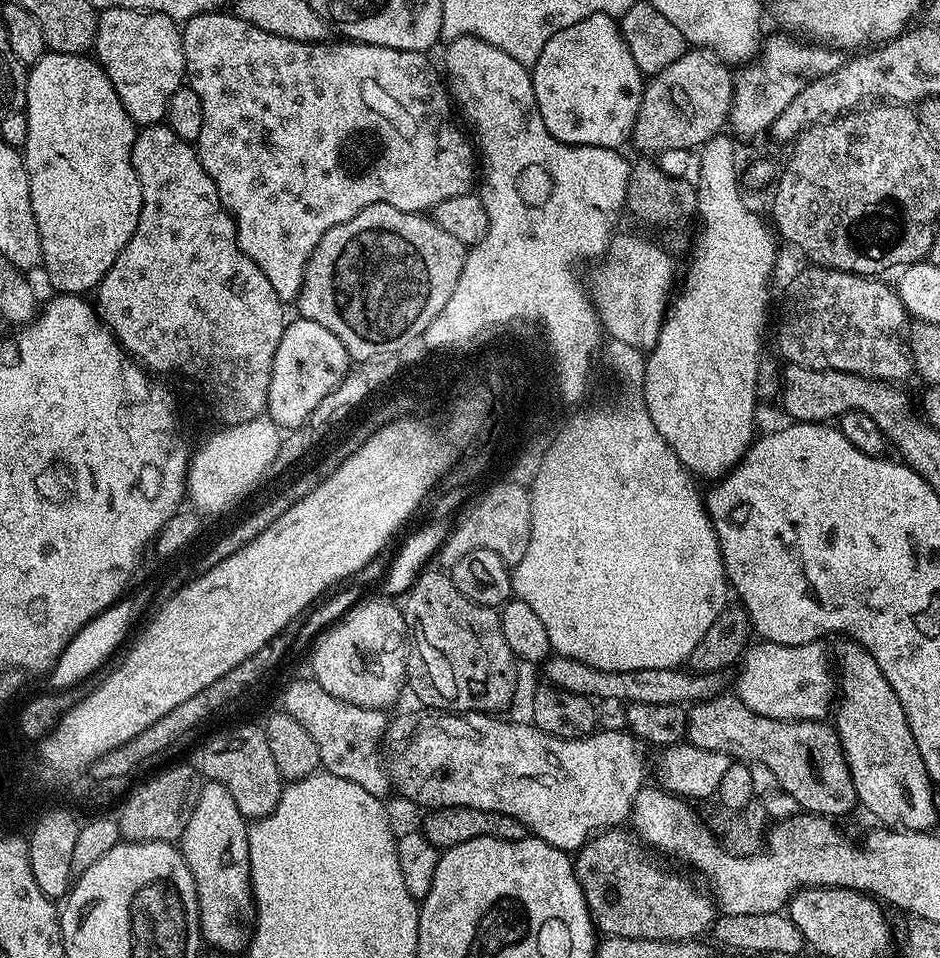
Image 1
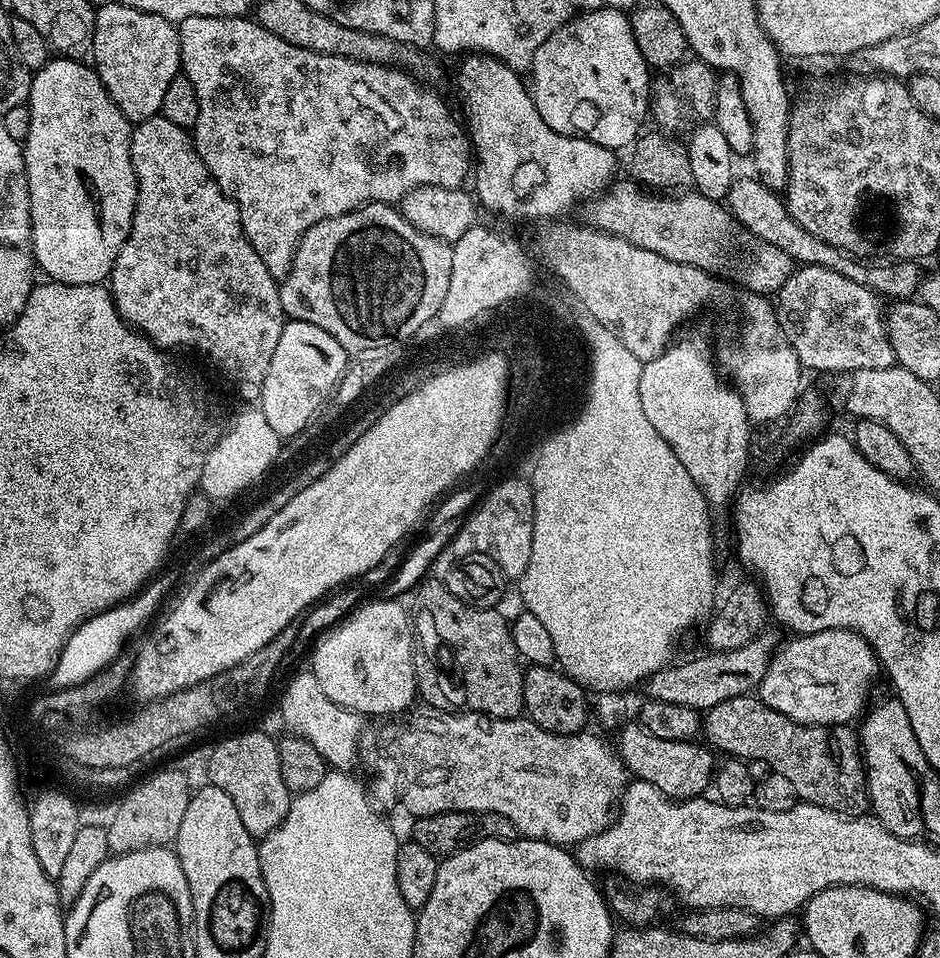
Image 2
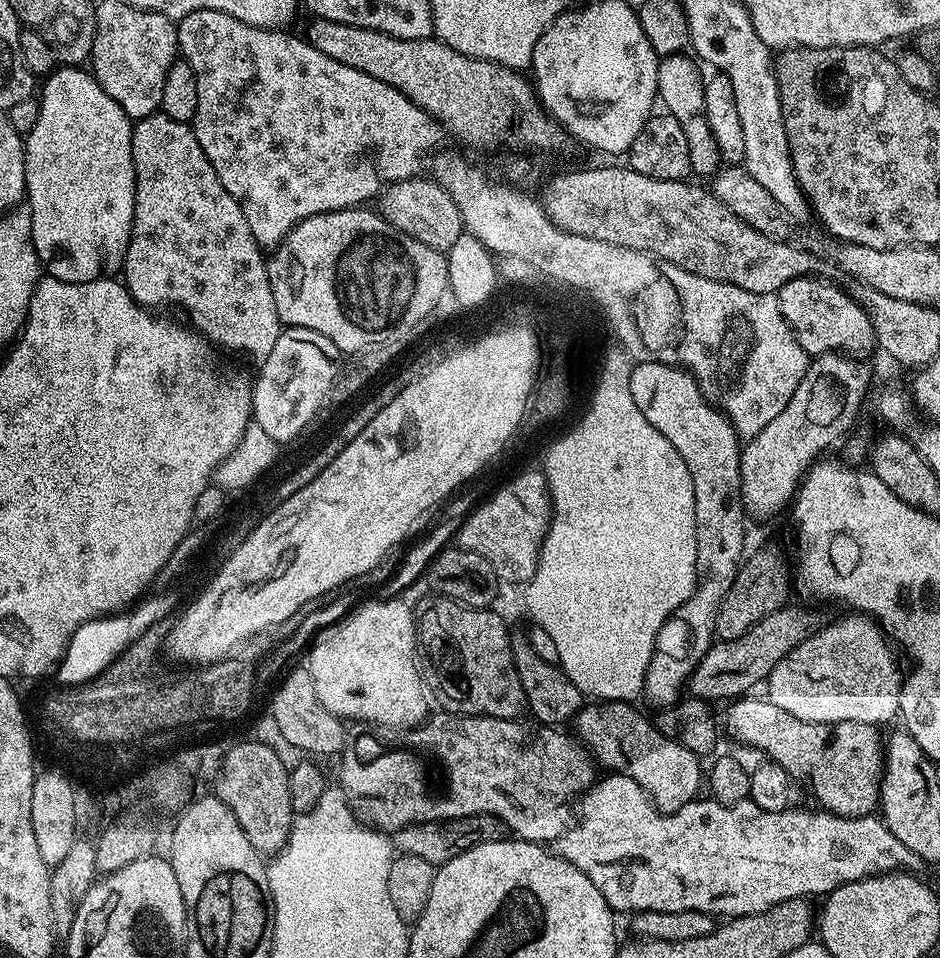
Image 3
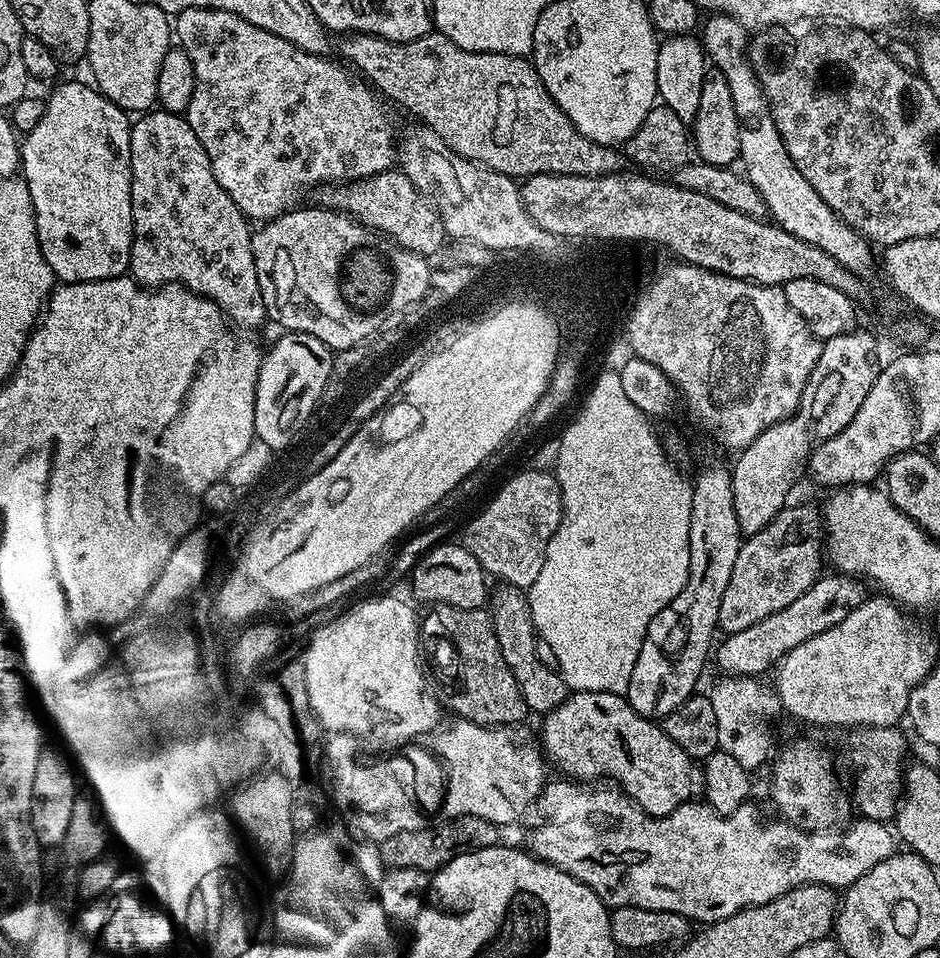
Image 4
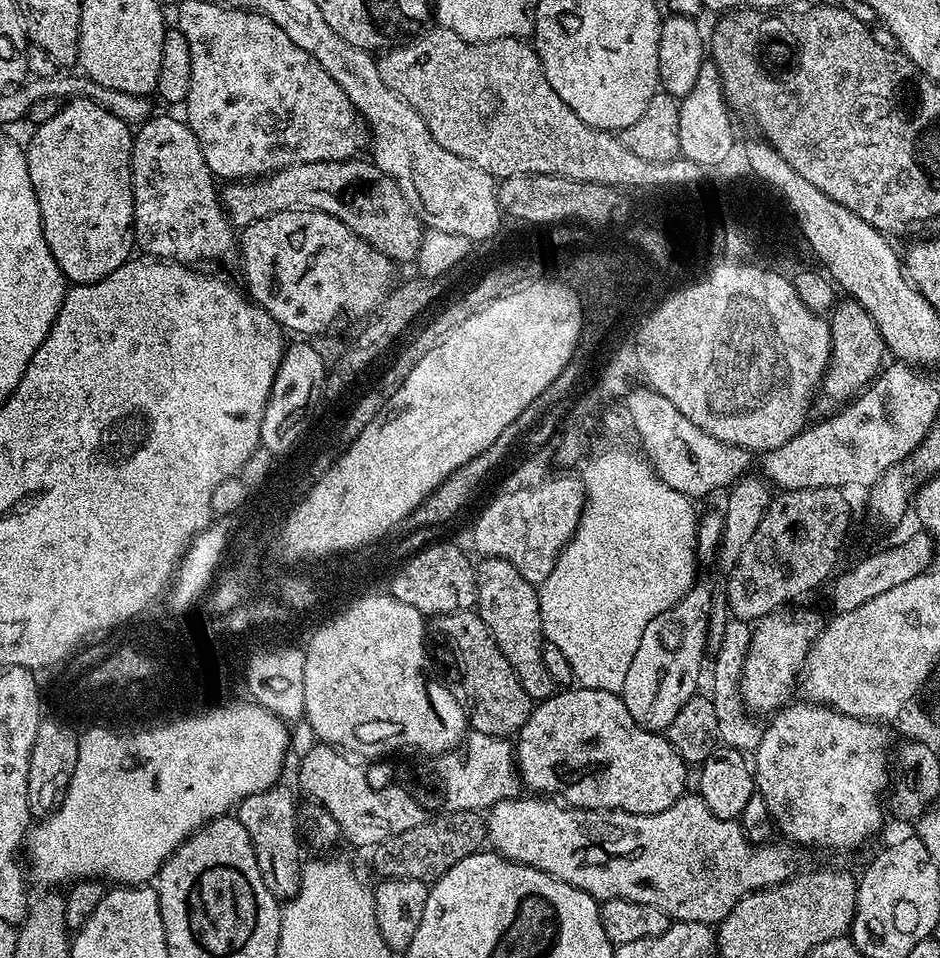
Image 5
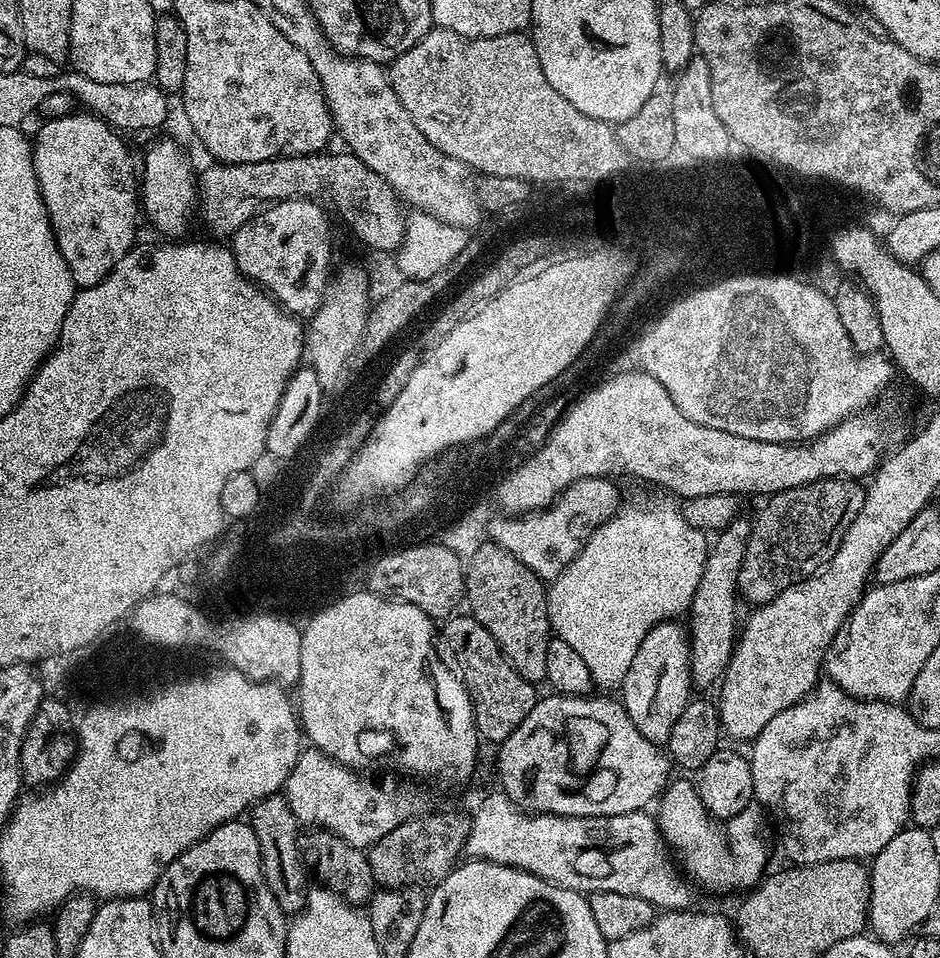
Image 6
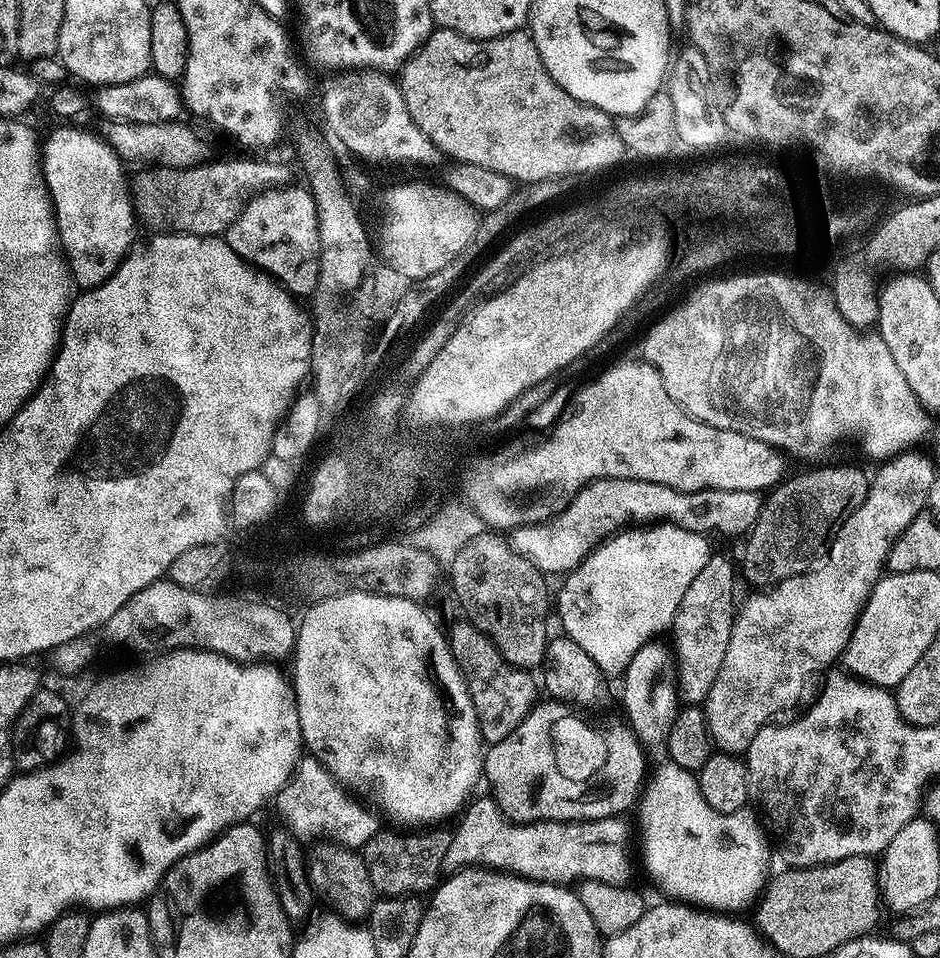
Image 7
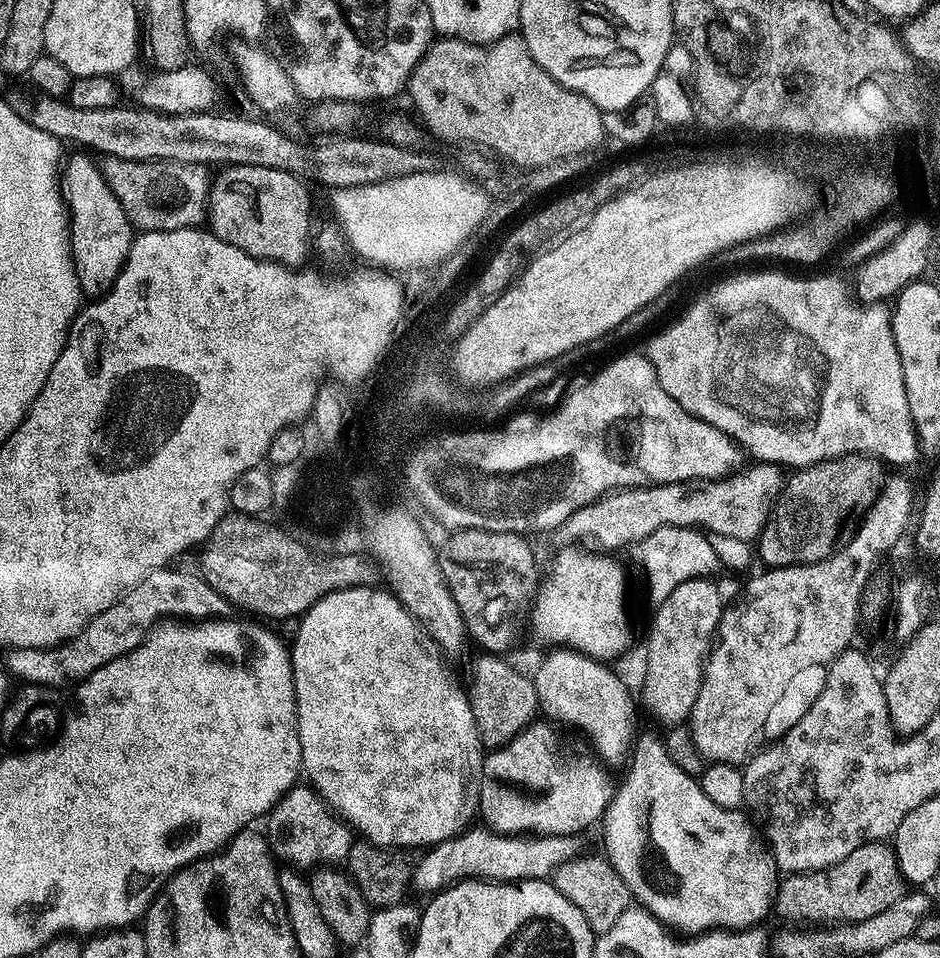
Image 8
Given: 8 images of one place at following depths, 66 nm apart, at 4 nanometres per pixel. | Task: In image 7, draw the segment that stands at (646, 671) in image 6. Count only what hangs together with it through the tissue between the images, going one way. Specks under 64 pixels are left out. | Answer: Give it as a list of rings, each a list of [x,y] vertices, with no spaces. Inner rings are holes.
[[[660,642],[642,646],[642,650],[638,650],[634,658],[630,658],[630,666],[626,666],[622,674],[623,680],[627,727],[631,728],[641,748],[649,753],[663,753],[678,711],[677,673],[673,653],[667,647],[664,649]]]

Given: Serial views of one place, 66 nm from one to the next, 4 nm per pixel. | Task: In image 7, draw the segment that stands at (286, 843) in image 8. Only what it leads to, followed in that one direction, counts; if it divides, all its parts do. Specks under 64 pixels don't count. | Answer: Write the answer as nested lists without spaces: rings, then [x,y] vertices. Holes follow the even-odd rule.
[[[310,754],[296,764],[288,785],[279,792],[274,808],[280,811],[280,820],[285,829],[301,842],[343,842],[348,846],[362,846],[378,831],[376,820],[345,790],[339,781],[318,763]]]

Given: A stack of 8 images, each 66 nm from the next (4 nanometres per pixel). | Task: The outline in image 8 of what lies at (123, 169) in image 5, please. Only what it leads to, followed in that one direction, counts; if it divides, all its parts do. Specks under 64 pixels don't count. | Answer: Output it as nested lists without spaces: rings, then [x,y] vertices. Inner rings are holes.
[[[88,154],[72,156],[63,161],[60,172],[60,195],[64,198],[64,206],[68,213],[68,230],[72,238],[72,261],[78,274],[80,291],[85,297],[99,298],[116,285],[118,274],[124,268],[126,258],[130,254],[130,246],[134,239],[134,229],[126,218],[114,190],[110,188],[104,177],[103,167],[91,160]]]

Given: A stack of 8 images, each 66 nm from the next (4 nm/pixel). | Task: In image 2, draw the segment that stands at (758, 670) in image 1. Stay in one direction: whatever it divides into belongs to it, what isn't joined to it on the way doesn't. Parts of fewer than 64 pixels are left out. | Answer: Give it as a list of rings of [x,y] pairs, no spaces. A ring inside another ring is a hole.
[[[845,628],[822,630],[818,634],[796,636],[785,648],[784,645],[777,647],[758,687],[758,699],[766,706],[786,714],[786,718],[797,720],[800,724],[848,726],[853,723],[852,719],[855,721],[865,711],[869,703],[868,691],[871,690],[876,675],[879,677],[881,672],[880,661],[876,659],[876,651],[868,645],[866,638]]]

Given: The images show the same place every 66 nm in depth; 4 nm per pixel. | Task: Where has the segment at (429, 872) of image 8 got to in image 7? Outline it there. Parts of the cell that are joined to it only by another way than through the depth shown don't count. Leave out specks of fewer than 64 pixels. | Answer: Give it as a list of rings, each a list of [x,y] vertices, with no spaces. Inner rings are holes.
[[[476,798],[463,809],[459,820],[444,859],[443,867],[449,873],[479,866],[543,884],[568,886],[573,883],[571,880],[601,880],[621,886],[629,883],[632,864],[628,861],[628,828],[623,819],[539,820],[536,824],[513,824],[504,819],[495,800]]]

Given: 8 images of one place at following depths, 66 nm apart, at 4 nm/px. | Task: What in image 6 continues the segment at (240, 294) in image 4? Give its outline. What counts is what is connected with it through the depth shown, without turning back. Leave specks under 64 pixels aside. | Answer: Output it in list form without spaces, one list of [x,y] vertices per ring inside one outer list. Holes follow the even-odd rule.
[[[164,140],[161,142],[161,144],[152,144],[149,146],[148,153],[146,153],[144,156],[144,180],[143,180],[143,176],[142,176],[142,183],[139,185],[138,192],[139,192],[139,195],[142,197],[143,215],[144,215],[144,212],[146,215],[148,215],[149,222],[152,223],[153,226],[156,227],[157,230],[160,231],[162,235],[164,235],[161,237],[180,238],[185,235],[185,233],[183,234],[183,232],[186,231],[188,228],[188,219],[190,219],[191,216],[194,216],[194,199],[196,196],[197,188],[198,188],[198,184],[197,184],[197,181],[194,179],[194,172],[193,172],[193,176],[192,176],[192,168],[190,165],[188,165],[187,158],[184,157],[182,153],[180,153],[180,148],[178,145],[174,144],[170,148],[169,142]]]

